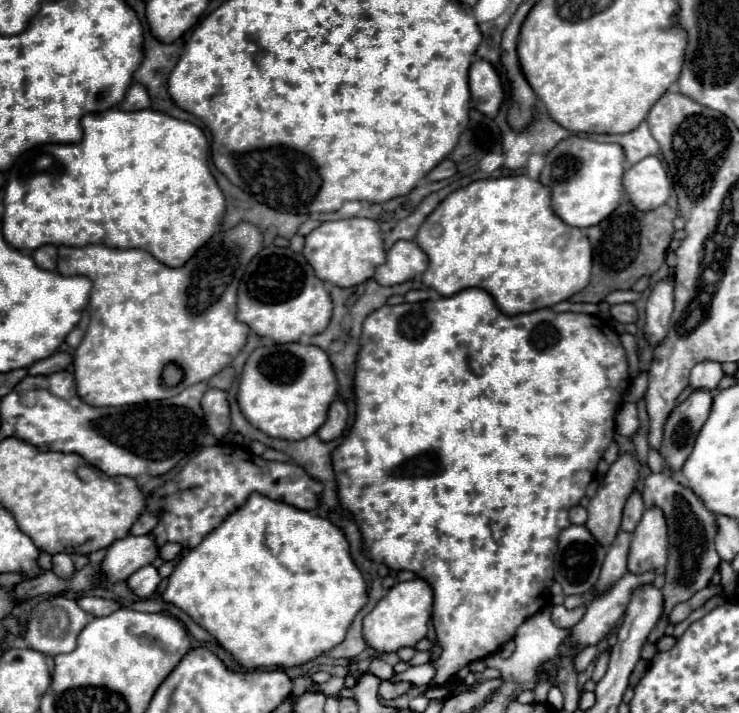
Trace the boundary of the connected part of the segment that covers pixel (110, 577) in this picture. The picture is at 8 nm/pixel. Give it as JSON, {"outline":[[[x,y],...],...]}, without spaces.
{"outline":[[[152,534],[126,536],[108,546],[102,570],[108,582],[122,582],[142,566],[152,564],[158,558],[156,538]]]}

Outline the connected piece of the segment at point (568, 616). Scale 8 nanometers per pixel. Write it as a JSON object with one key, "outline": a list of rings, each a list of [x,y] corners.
{"outline":[[[560,604],[560,606],[552,606],[552,608],[550,608],[552,622],[554,622],[556,626],[560,626],[560,628],[572,628],[572,626],[576,626],[576,624],[582,620],[584,612],[586,612],[584,606],[574,608],[574,610],[566,610],[566,608]]]}

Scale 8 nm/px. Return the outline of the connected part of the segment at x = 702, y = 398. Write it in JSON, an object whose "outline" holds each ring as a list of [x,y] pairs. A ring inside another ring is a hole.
{"outline":[[[694,390],[684,402],[680,402],[666,420],[664,442],[660,454],[666,460],[666,470],[678,472],[694,446],[702,424],[712,408],[712,390]]]}

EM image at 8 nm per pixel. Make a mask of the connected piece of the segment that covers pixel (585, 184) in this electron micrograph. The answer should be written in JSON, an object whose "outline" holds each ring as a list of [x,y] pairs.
{"outline":[[[570,136],[564,142],[558,142],[548,154],[546,154],[546,164],[540,174],[540,182],[552,188],[552,208],[564,222],[576,228],[590,228],[598,222],[602,222],[608,214],[612,214],[622,198],[626,196],[622,176],[624,176],[624,150],[620,144],[606,144],[606,142],[596,142],[590,138],[580,138],[580,136]]]}

